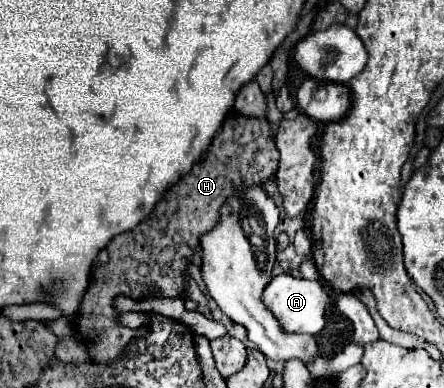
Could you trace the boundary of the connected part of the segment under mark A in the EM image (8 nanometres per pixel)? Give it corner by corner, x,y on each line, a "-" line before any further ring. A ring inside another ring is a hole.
291,274
275,276
263,292
263,302
287,332
299,332
299,334
321,332
327,326
333,310
331,296
327,294
327,290
319,280
305,280

